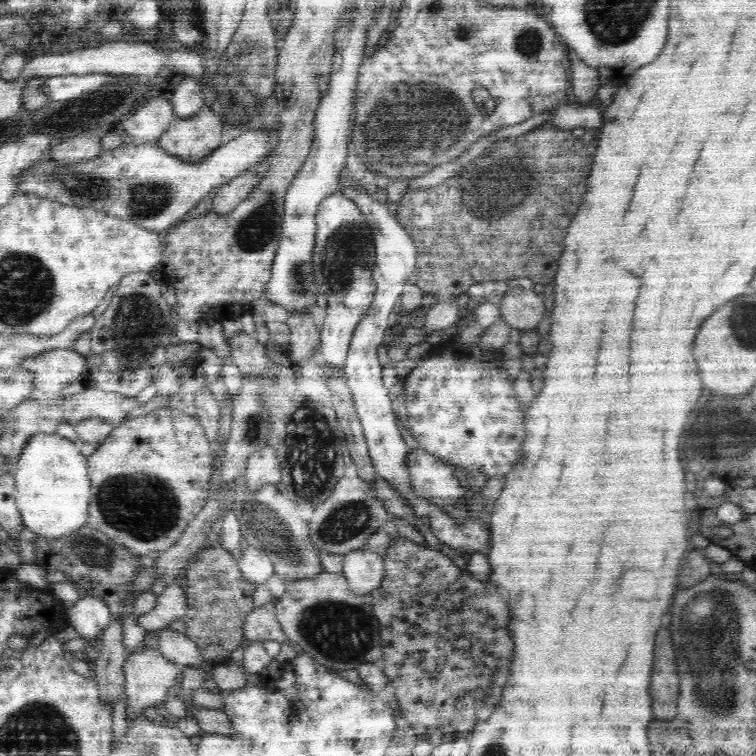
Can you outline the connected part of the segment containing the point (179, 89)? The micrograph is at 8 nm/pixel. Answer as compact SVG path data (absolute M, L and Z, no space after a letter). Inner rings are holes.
M183 76L177 87L173 90L170 100L176 117L186 118L198 114L205 105L205 98L198 81L191 77Z

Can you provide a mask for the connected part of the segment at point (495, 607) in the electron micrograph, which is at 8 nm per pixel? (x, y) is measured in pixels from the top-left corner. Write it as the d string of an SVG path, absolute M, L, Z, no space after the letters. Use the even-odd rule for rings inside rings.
M395 535L391 537L391 541L387 546L387 552L383 555L386 572L384 578L378 588L371 590L369 593L373 598L373 609L376 618L381 626L382 654L383 658L379 662L383 667L384 674L388 681L391 681L395 687L395 696L401 714L407 719L408 724L415 730L417 736L426 736L436 745L440 745L444 741L452 740L456 736L467 736L472 733L472 728L476 728L476 722L484 722L492 716L494 708L500 702L502 690L510 678L510 656L514 650L512 638L508 634L508 626L510 626L510 608L508 608L508 600L504 600L502 590L490 581L476 579L468 568L462 569L452 562L450 557L443 555L440 551L436 551L428 546L419 545Z

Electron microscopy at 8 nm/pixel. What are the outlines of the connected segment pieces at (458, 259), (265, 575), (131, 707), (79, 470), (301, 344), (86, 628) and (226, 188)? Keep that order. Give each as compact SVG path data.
M544 123L525 135L505 138L492 144L472 164L458 172L456 177L427 189L407 189L399 200L396 216L416 247L416 264L407 284L414 284L425 294L434 295L438 301L443 301L456 299L472 284L488 280L502 282L534 274L542 276L550 264L554 280L554 272L557 271L565 247L556 236L562 234L564 238L566 234L556 222L568 214L572 216L570 204L574 204L576 210L582 204L600 132L600 128L585 130L583 135L574 136L571 129Z
M247 547L237 563L243 579L256 587L265 586L273 574L270 555L262 548Z
M137 649L134 653L128 655L123 666L125 674L126 701L128 701L128 721L135 719L146 708L160 706L166 701L167 695L176 691L180 674L183 667L179 664L168 661L157 649L146 650Z
M57 433L32 436L20 453L20 460L15 462L12 472L16 487L15 504L18 504L20 515L22 514L23 526L30 528L36 536L44 539L63 539L87 524L92 483L88 476L87 457L82 455L80 445L60 437Z
M290 312L285 323L290 331L286 353L292 364L310 360L320 346L320 330L314 325L312 313Z
M82 596L74 606L66 610L65 618L66 623L89 644L96 644L104 628L110 624L111 614L99 596Z
M247 171L217 188L212 200L211 211L216 214L228 214L248 196L251 188L254 188L261 178L254 172Z

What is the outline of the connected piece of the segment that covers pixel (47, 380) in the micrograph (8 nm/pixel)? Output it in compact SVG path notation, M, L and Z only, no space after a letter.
M58 347L29 356L22 362L22 368L33 373L35 389L58 392L85 372L89 362L70 348Z

